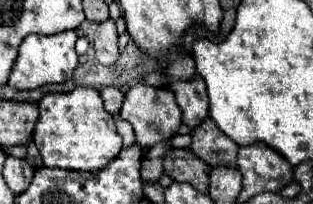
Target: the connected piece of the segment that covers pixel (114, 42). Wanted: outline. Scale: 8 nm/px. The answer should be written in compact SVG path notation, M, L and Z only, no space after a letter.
M106 19L98 25L94 37L94 51L102 65L110 65L114 59L118 59L118 31L112 19Z

